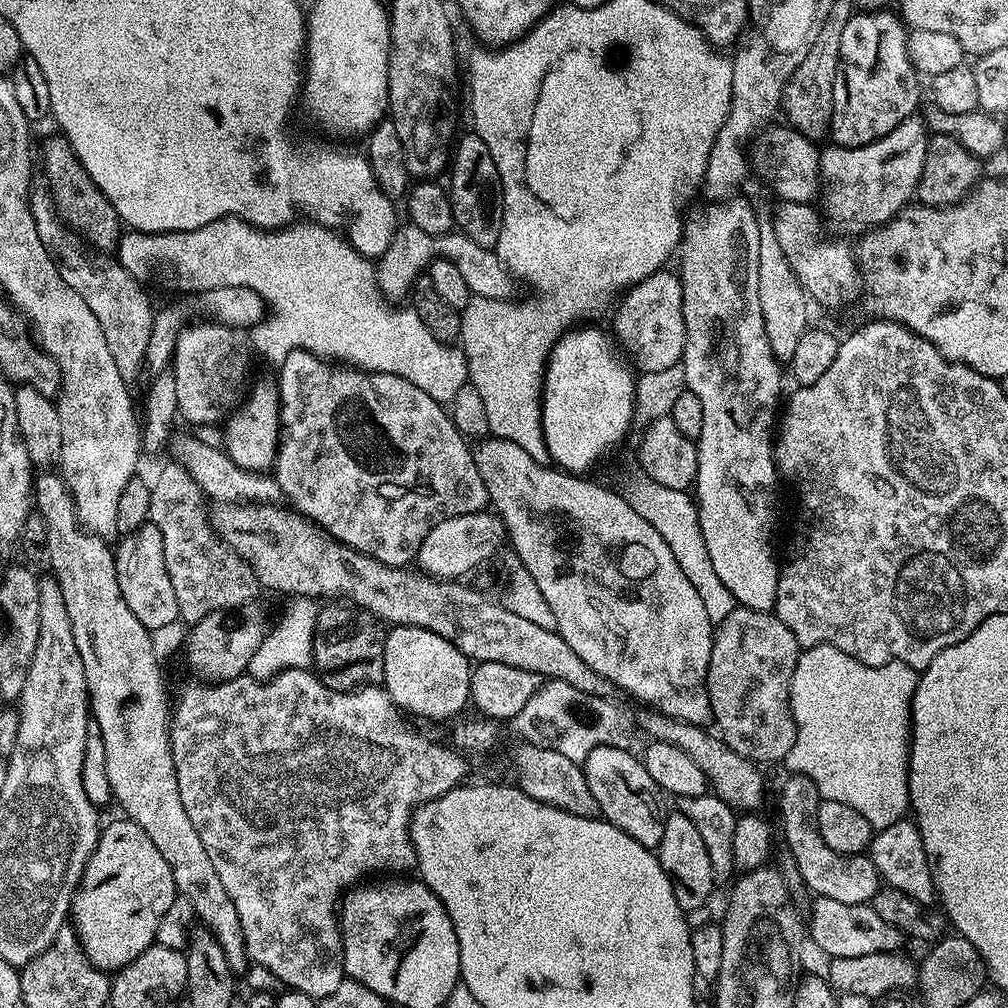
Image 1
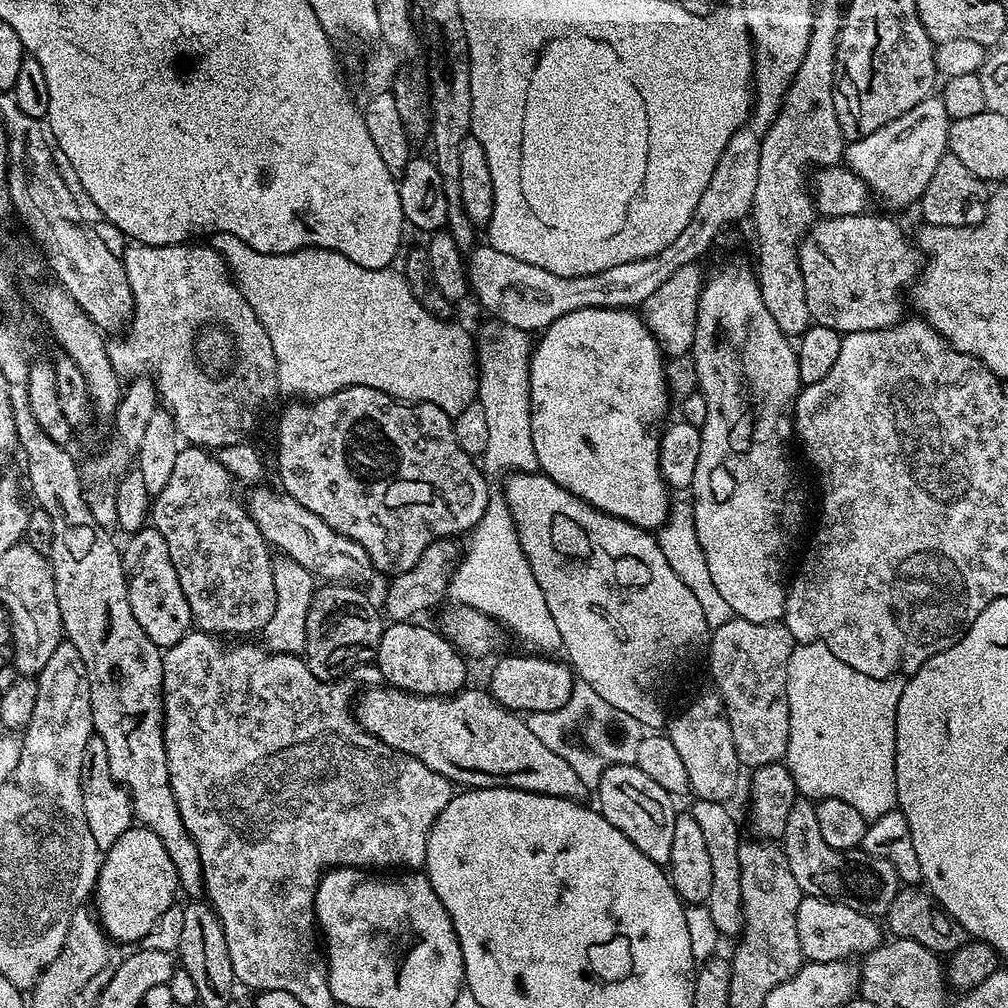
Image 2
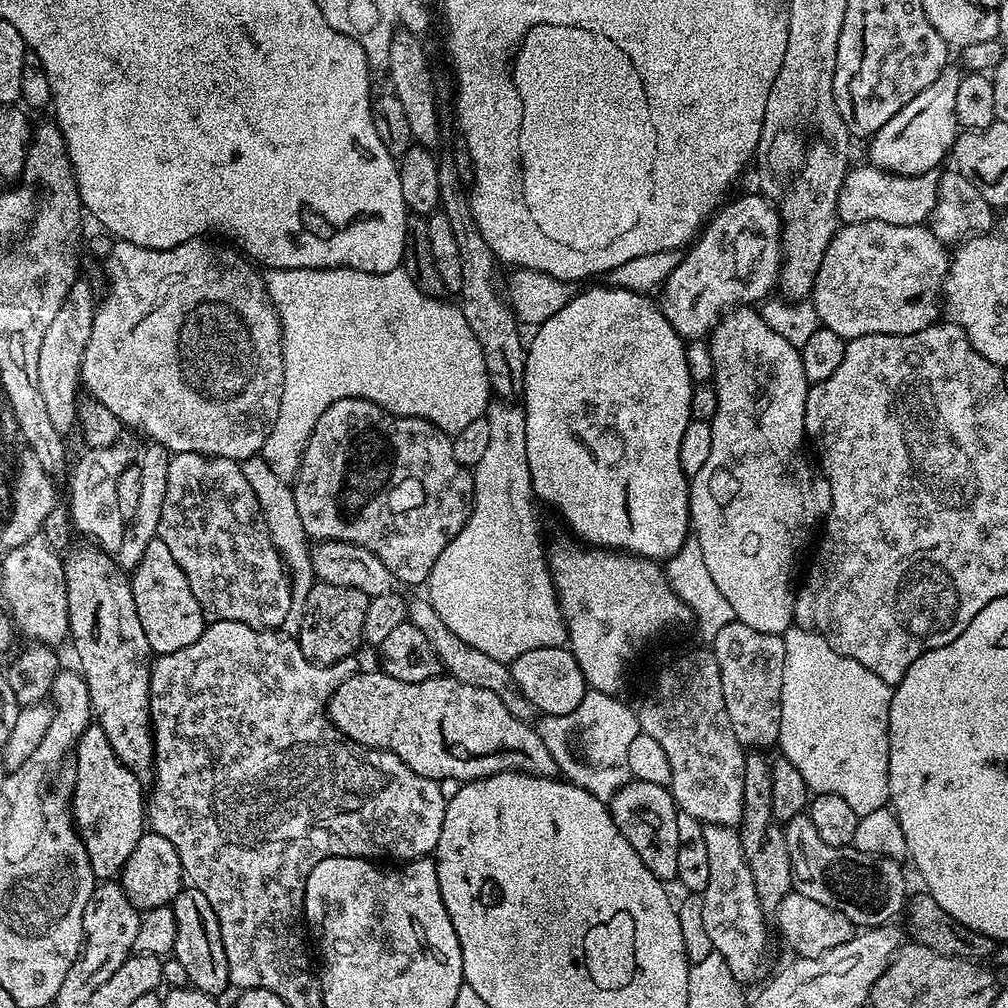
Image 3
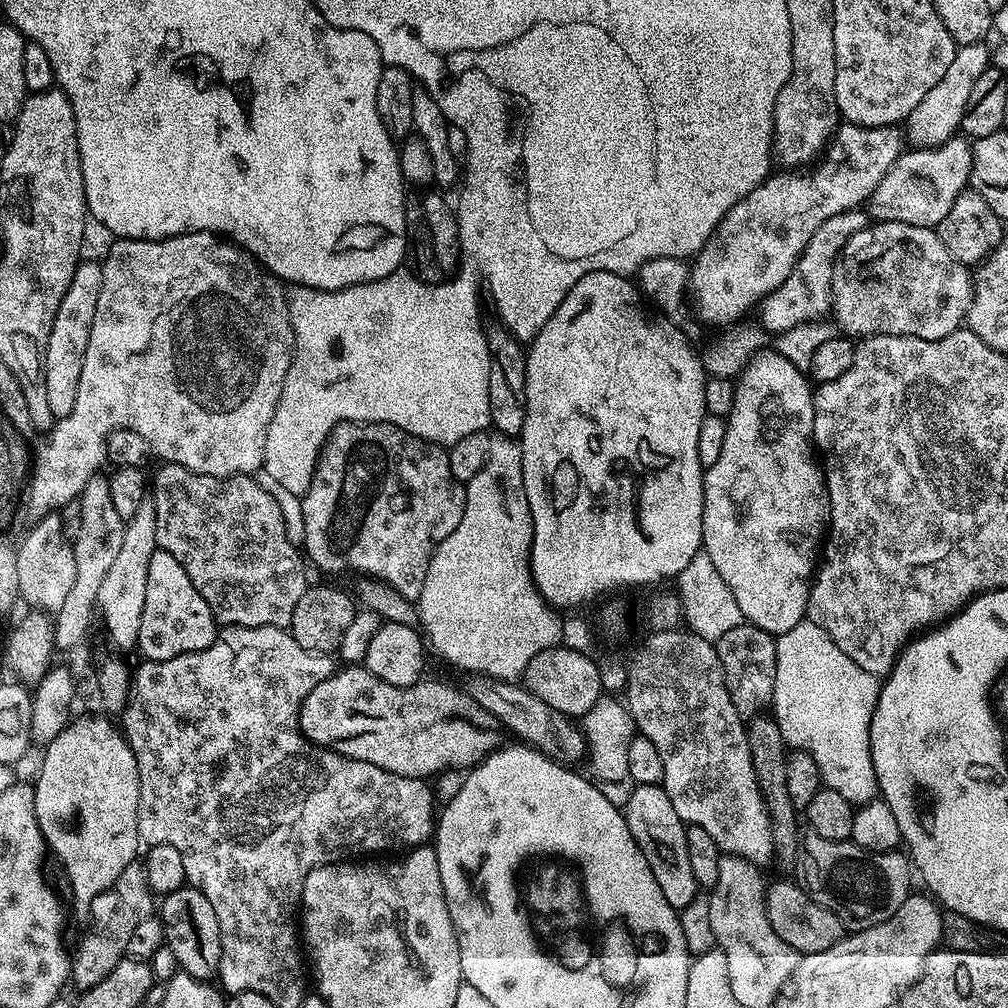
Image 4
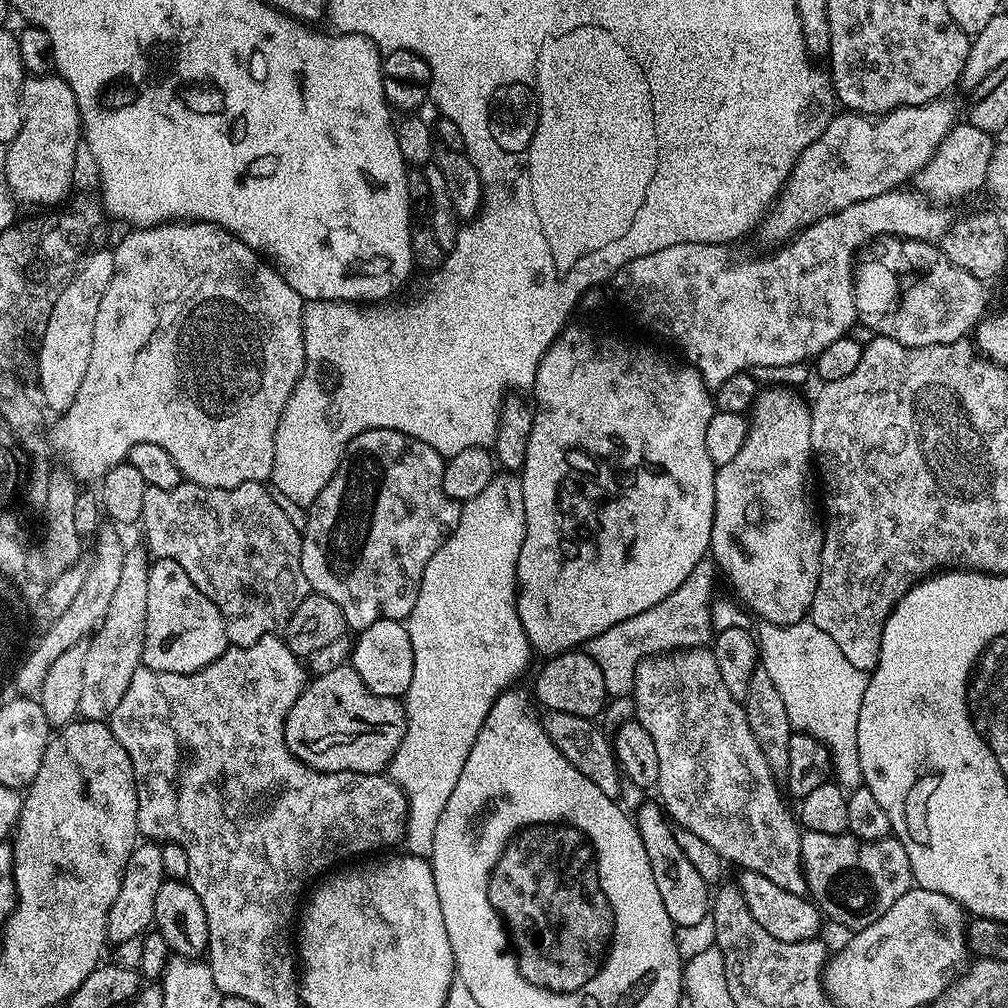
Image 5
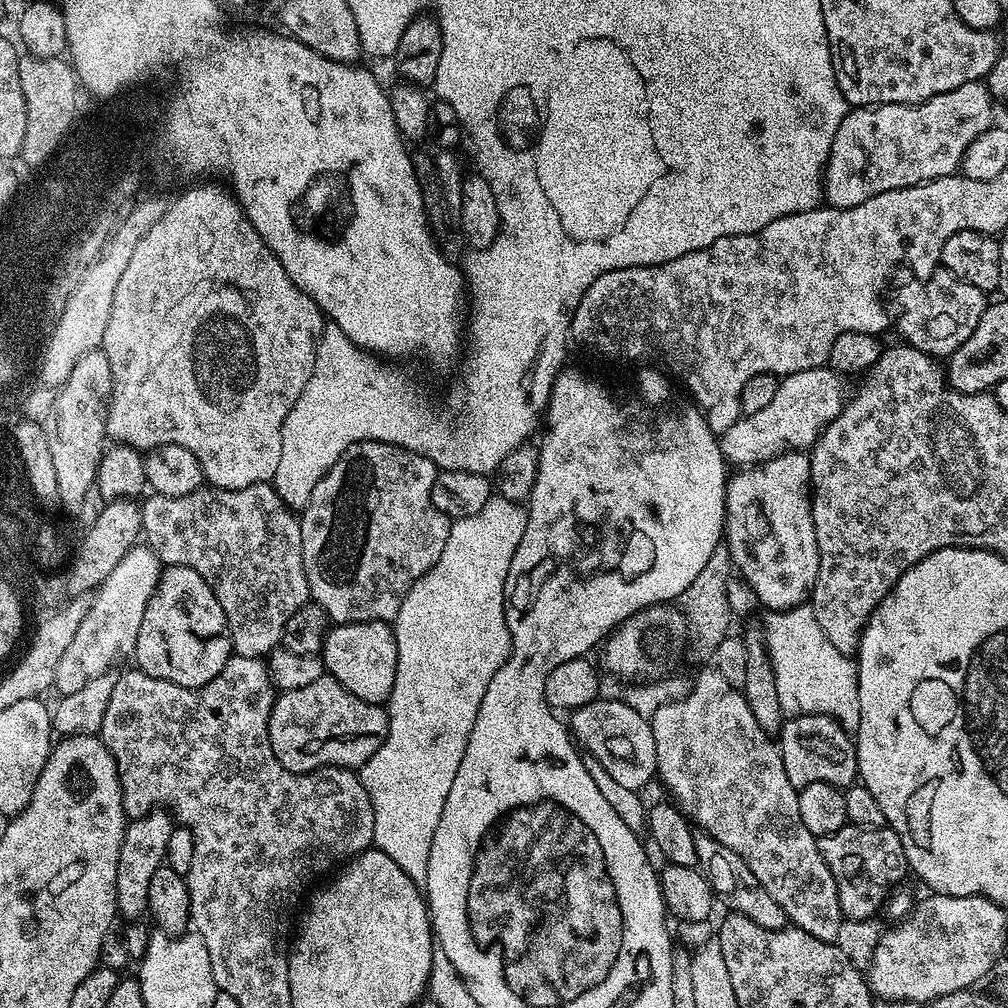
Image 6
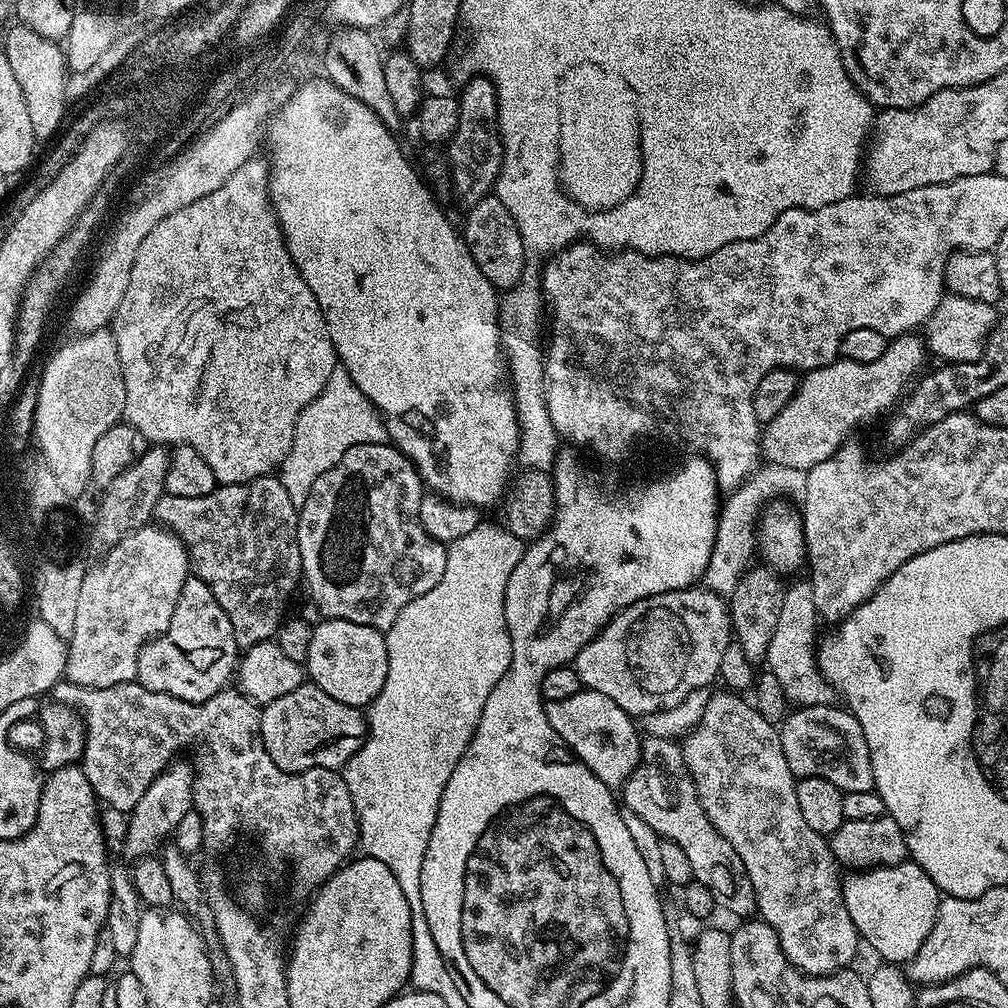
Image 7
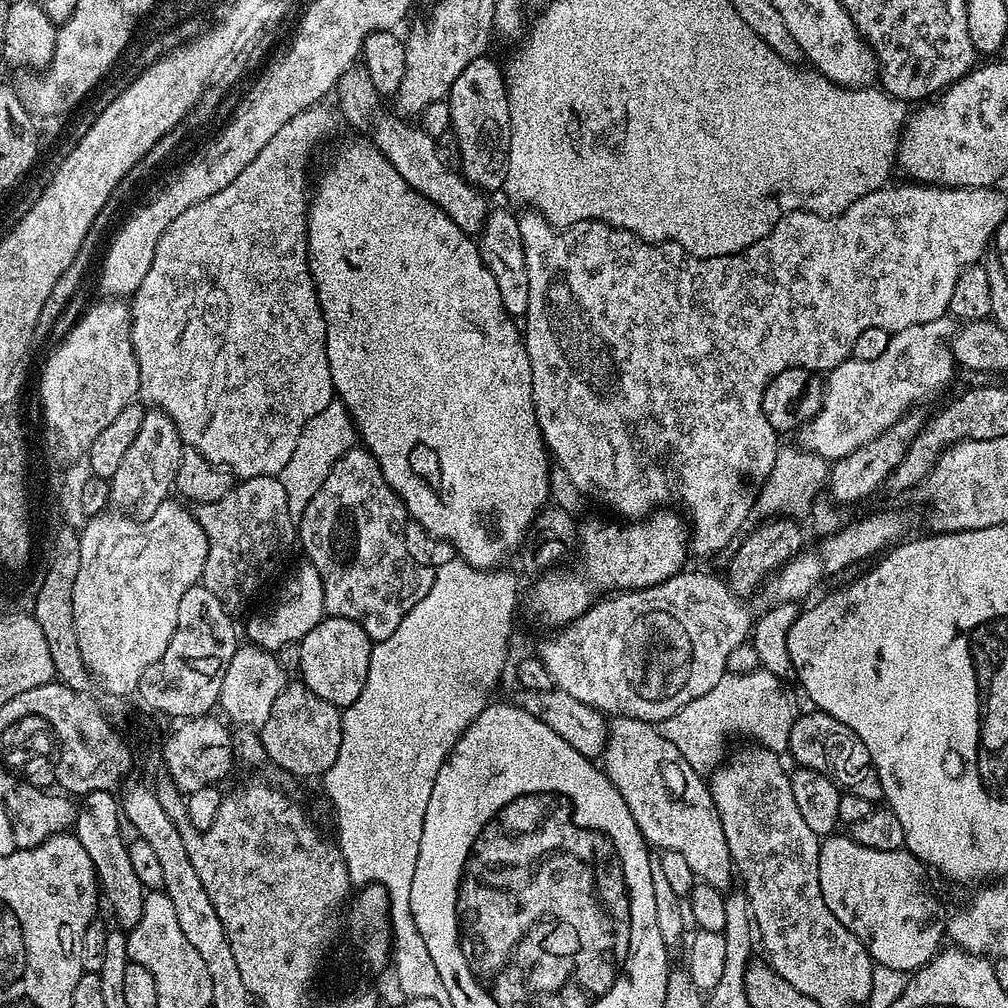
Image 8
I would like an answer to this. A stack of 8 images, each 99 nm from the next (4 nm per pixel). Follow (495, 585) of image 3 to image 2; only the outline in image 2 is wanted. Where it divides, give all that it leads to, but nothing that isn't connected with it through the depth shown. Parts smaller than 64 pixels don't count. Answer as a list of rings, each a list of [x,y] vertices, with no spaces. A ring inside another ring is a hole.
[[[496,326],[488,336],[488,344],[493,348],[488,360],[492,364],[483,365],[482,372],[490,379],[482,384],[478,401],[486,412],[486,427],[489,443],[482,455],[482,464],[489,473],[507,470],[524,470],[535,465],[536,455],[532,446],[532,395],[530,394],[530,366],[532,365],[533,341],[529,333],[521,328]],[[504,388],[516,392],[516,396],[502,396]],[[492,494],[482,518],[467,537],[468,549],[459,557],[458,563],[448,577],[446,592],[456,604],[465,604],[492,620],[508,627],[516,636],[529,640],[533,649],[550,650],[561,647],[558,626],[550,615],[550,606],[542,598],[542,590],[530,570],[530,562],[520,546],[516,523],[508,510],[503,495]]]

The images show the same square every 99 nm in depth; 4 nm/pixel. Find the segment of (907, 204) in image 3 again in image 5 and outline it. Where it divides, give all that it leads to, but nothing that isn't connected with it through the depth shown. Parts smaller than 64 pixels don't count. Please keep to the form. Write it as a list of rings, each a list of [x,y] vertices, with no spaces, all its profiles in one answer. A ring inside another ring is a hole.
[[[958,122],[952,128],[952,132],[938,146],[934,158],[922,166],[922,170],[916,173],[914,177],[915,191],[919,192],[921,197],[927,198],[933,202],[948,202],[944,200],[960,200],[963,196],[968,196],[971,192],[983,189],[987,182],[987,171],[990,169],[992,151],[994,149],[993,133],[986,130],[978,130],[978,126],[967,122]]]

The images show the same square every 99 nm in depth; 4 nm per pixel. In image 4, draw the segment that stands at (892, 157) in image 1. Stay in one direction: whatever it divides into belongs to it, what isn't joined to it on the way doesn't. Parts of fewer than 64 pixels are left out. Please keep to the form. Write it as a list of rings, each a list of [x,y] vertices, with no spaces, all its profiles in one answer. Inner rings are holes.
[[[987,43],[959,45],[954,54],[954,62],[950,62],[946,74],[942,74],[938,86],[934,86],[934,90],[930,90],[908,116],[907,143],[917,148],[937,148],[951,136],[957,135],[960,132],[962,113],[966,110],[966,101],[970,98],[970,89],[974,87],[974,82],[978,82],[978,78],[982,78],[989,66],[990,48]]]

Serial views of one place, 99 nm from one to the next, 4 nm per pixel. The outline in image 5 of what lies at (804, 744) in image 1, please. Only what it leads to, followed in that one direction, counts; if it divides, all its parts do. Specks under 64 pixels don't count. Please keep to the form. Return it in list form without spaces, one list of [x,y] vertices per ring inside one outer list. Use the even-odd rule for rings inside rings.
[[[805,618],[793,624],[759,625],[758,660],[770,674],[774,686],[778,686],[778,694],[782,694],[782,703],[786,706],[786,718],[790,718],[793,729],[797,732],[809,732],[828,748],[832,755],[832,771],[841,788],[851,790],[864,783],[862,762],[858,758],[858,714],[862,710],[862,698],[866,698],[866,686],[869,673],[858,670],[846,659],[846,654],[838,650],[834,638],[826,634],[826,630],[818,630],[811,619]]]

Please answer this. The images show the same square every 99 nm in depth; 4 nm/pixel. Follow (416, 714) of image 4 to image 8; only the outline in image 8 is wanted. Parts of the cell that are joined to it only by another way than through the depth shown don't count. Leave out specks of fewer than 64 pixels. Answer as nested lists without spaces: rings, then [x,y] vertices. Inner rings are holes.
[[[303,682],[289,683],[273,700],[269,718],[258,728],[265,757],[292,776],[323,777],[334,766],[338,746],[342,746],[341,715],[341,709],[318,698]]]

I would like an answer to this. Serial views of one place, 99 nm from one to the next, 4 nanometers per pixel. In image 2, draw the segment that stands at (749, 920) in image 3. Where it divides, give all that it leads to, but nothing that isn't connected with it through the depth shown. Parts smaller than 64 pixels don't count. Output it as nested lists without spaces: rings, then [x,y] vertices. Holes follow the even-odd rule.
[[[697,799],[696,805],[690,808],[694,822],[702,830],[706,838],[706,847],[710,853],[710,870],[714,870],[714,879],[710,885],[710,894],[706,901],[708,916],[712,924],[724,936],[739,937],[742,927],[740,919],[740,903],[742,902],[742,888],[740,886],[740,863],[738,862],[738,850],[742,843],[740,828],[732,817],[727,803],[719,800]]]

